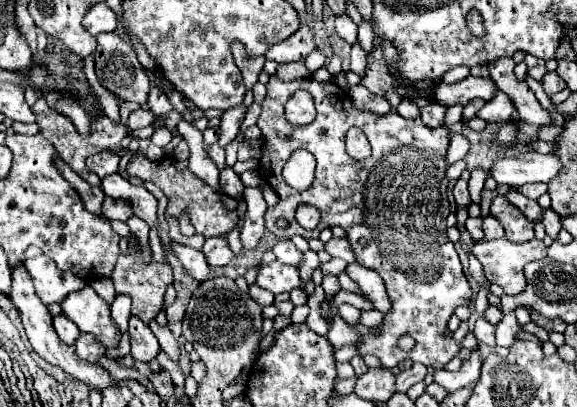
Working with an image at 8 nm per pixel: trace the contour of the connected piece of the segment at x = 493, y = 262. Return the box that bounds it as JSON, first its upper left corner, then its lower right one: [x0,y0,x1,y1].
[473,237,547,296]

